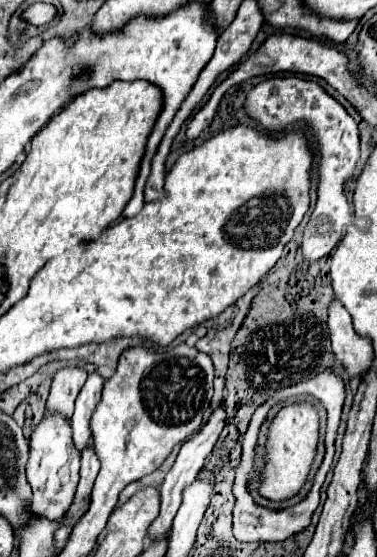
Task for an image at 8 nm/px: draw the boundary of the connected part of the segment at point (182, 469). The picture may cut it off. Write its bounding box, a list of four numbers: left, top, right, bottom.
[148,401,226,541]

